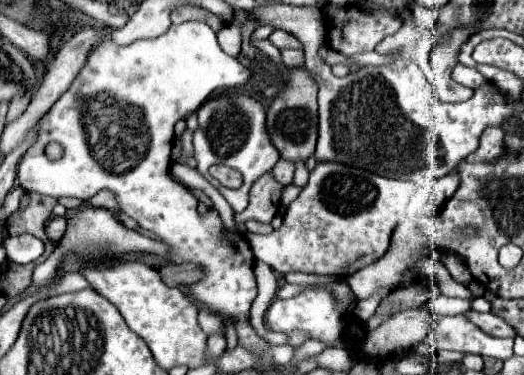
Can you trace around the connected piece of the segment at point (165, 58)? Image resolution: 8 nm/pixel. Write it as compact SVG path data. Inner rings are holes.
M187 21L179 25L171 25L167 33L155 39L139 39L131 45L117 45L111 37L105 37L103 43L97 43L83 65L83 69L73 79L71 87L55 101L55 105L39 119L39 133L33 145L25 151L17 165L19 185L27 191L35 191L41 195L51 195L55 199L67 195L87 201L93 193L101 189L109 189L117 195L117 201L129 217L133 217L141 229L153 231L161 237L171 249L173 263L199 263L205 269L203 281L189 287L189 295L195 303L203 303L211 311L219 315L229 315L237 321L239 345L255 351L263 351L263 339L249 325L249 307L257 295L257 283L253 275L251 248L243 236L236 234L225 226L215 209L209 209L205 217L197 213L197 199L187 191L185 185L175 181L169 175L171 165L171 149L173 149L173 125L179 119L195 113L205 99L215 89L237 89L247 85L251 79L251 71L239 63L235 57L223 53L217 43L213 29L201 21ZM57 141L63 145L65 155L59 161L49 161L43 153L45 145ZM107 169L129 169L123 173L111 173ZM208 221L214 221L214 228L209 230Z

